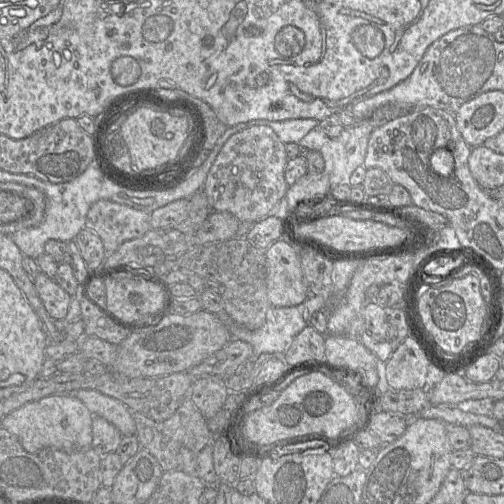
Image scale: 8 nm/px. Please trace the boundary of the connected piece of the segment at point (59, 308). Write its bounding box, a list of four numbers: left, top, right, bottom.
[34,272,72,320]

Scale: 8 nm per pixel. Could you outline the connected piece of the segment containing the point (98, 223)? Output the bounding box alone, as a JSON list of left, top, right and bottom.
[85,200,150,254]

